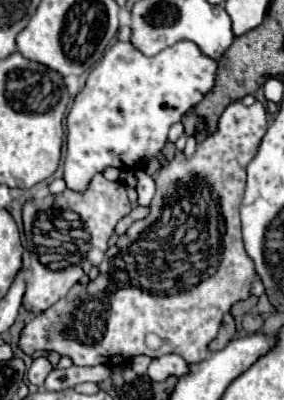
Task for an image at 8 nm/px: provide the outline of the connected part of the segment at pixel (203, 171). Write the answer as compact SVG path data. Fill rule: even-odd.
M232 102L224 108L216 132L198 142L196 152L190 158L182 150L176 150L174 158L154 174L156 194L150 202L150 214L144 220L134 222L128 232L120 236L118 244L106 252L98 266L100 274L96 280L72 286L60 302L32 318L22 328L18 340L20 350L28 356L36 350L56 350L60 356L70 356L76 366L124 366L138 354L158 358L172 352L180 354L190 364L202 362L208 356L208 344L214 340L222 316L232 304L250 296L250 284L256 278L254 262L244 250L238 208L244 196L246 166L256 156L266 130L268 118L262 102L254 102L252 106ZM146 290L176 292L158 296ZM150 332L158 334L162 340L158 350L148 350L144 342Z

